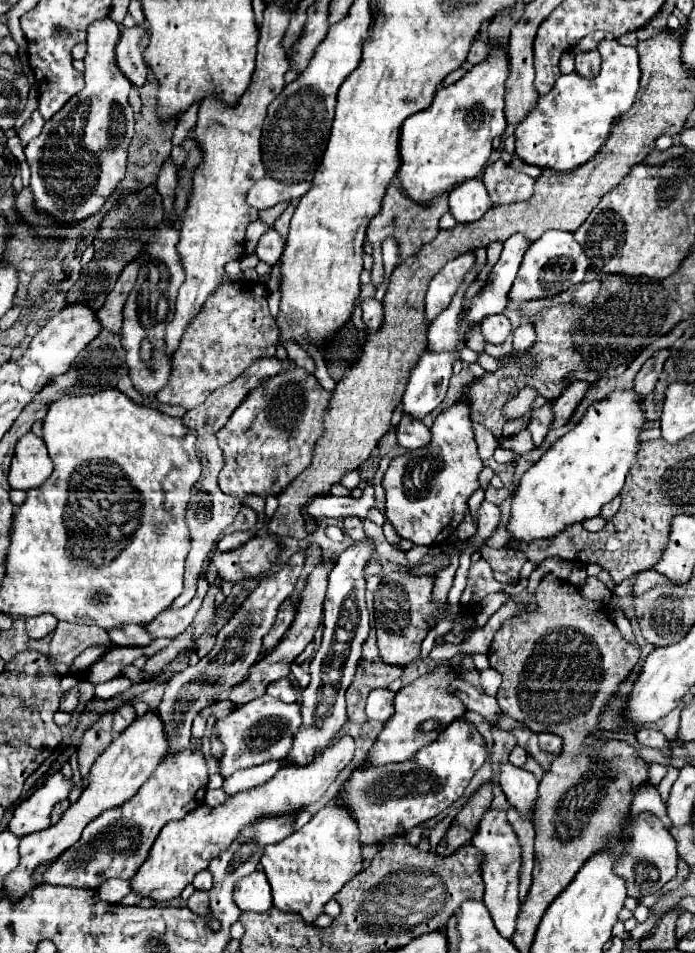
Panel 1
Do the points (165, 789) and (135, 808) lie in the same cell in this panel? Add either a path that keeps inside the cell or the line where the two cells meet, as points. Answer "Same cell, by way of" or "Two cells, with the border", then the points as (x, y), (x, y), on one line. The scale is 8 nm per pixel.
Same cell, by way of (150, 803)

